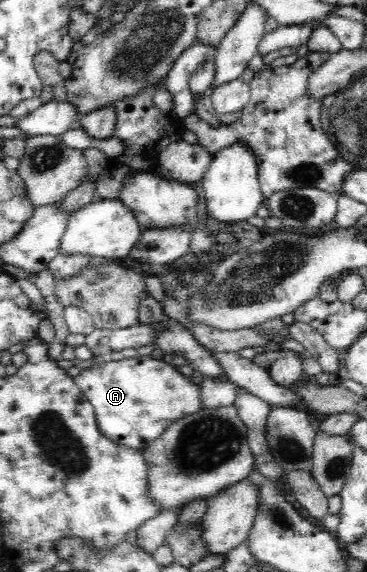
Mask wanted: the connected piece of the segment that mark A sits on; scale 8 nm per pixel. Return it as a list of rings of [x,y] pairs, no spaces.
[[[143,354],[119,361],[109,358],[106,362],[95,364],[90,369],[81,369],[74,377],[75,383],[87,396],[87,401],[93,406],[98,429],[116,445],[145,451],[153,440],[159,439],[167,427],[187,414],[198,412],[201,409],[200,386],[195,384],[185,369],[166,363],[163,359],[155,359]]]

